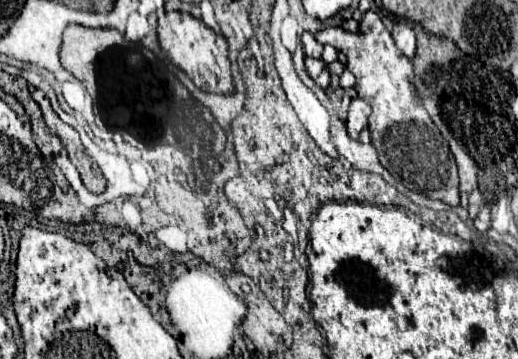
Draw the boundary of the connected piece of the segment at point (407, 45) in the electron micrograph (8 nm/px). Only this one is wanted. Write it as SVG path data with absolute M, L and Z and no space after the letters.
M397 21L393 25L393 39L395 39L395 45L401 49L401 53L405 57L413 59L413 55L415 55L415 33L413 33L411 25L405 21Z

